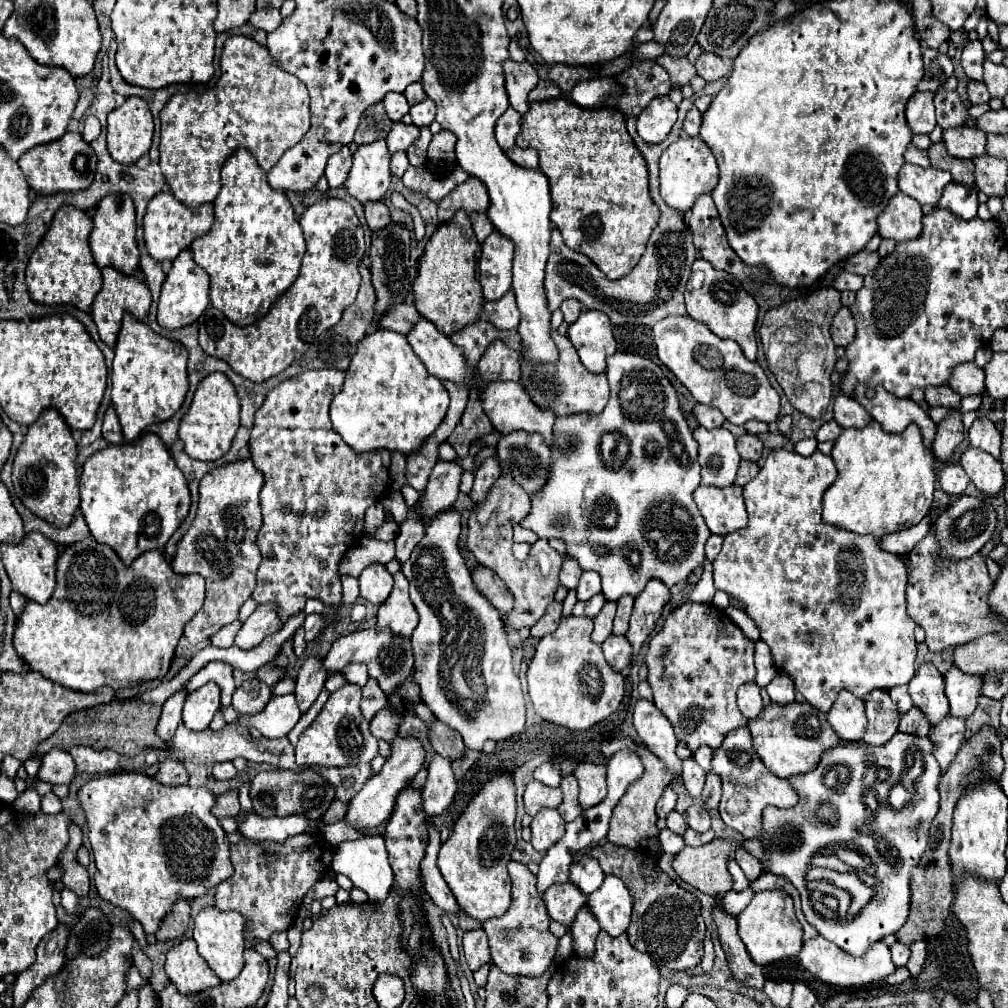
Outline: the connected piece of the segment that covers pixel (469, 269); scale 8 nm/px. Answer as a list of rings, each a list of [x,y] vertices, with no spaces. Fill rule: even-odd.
[[[456,213],[450,223],[444,223],[436,229],[418,263],[418,277],[414,281],[416,309],[448,337],[462,331],[472,321],[478,321],[484,303],[482,287],[478,281],[478,263],[482,249],[474,237],[472,225],[470,229],[464,225],[470,225],[470,219],[466,213]]]

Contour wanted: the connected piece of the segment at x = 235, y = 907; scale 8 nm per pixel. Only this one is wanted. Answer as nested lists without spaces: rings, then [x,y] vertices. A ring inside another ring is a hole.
[[[308,833],[290,837],[284,843],[256,843],[244,839],[230,849],[234,875],[216,887],[214,905],[222,911],[238,911],[246,921],[252,921],[248,933],[256,939],[268,941],[272,933],[288,931],[302,905],[302,897],[320,879],[320,875],[330,869],[332,853],[332,845]]]

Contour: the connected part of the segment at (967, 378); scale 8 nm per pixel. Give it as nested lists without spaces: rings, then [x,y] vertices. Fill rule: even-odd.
[[[964,363],[954,367],[952,377],[948,379],[948,387],[954,389],[958,395],[968,397],[984,391],[984,371],[974,363]]]

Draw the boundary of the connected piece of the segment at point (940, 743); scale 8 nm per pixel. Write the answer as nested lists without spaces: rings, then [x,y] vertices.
[[[948,715],[940,725],[932,727],[930,739],[934,743],[932,755],[940,763],[942,773],[946,773],[948,765],[952,763],[952,759],[956,757],[962,741],[964,741],[964,719]]]

